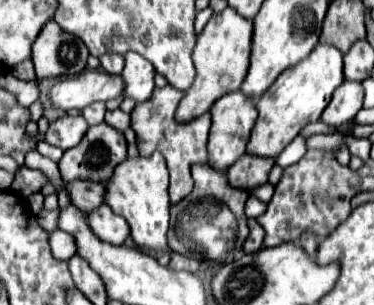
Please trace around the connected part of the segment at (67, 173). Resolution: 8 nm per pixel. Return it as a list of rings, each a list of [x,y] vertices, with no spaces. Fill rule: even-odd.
[[[102,122],[96,126],[90,126],[90,130],[86,130],[86,134],[82,136],[80,144],[66,150],[62,160],[58,162],[60,174],[66,182],[70,180],[94,180],[94,182],[108,182],[114,166],[118,166],[122,160],[126,158],[126,138],[120,130],[112,128],[110,124]]]

